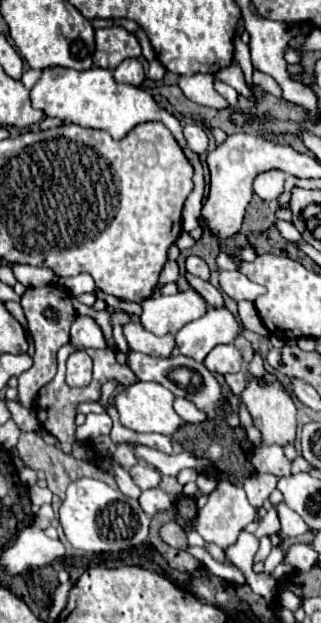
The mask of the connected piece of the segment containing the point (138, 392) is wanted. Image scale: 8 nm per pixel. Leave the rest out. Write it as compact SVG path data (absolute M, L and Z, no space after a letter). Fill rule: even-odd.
M137 381L137 383L129 385L125 391L119 391L113 397L113 405L117 407L117 411L121 415L121 423L127 429L137 431L137 433L163 433L163 435L171 435L179 425L183 425L179 415L175 415L171 403L173 403L171 391L167 391L159 383L143 383L143 381Z

